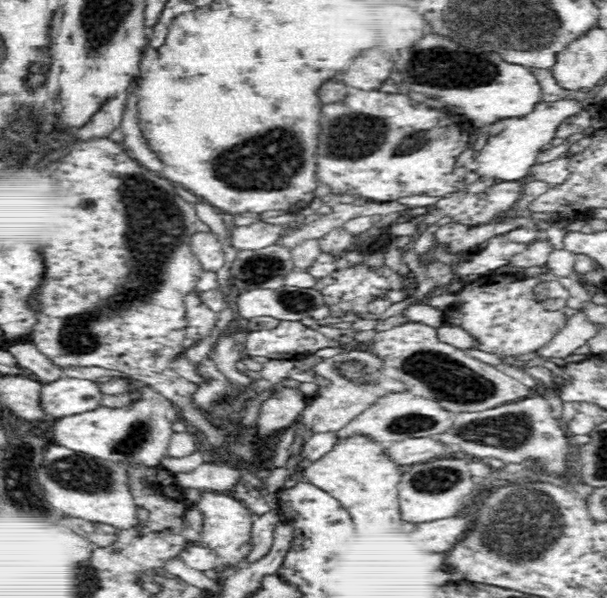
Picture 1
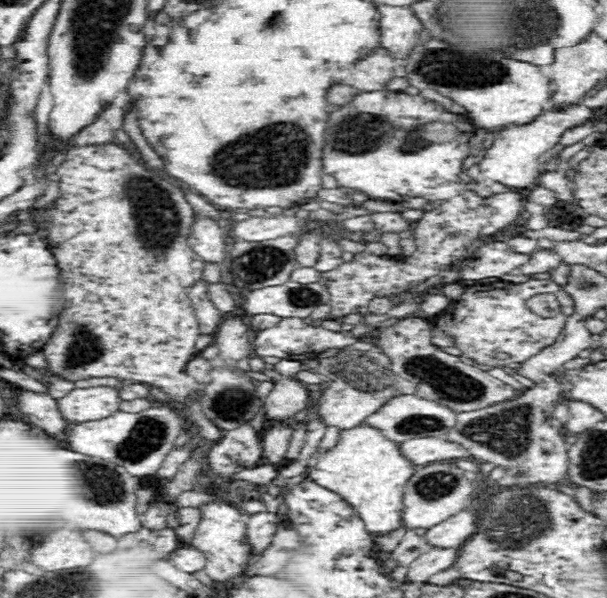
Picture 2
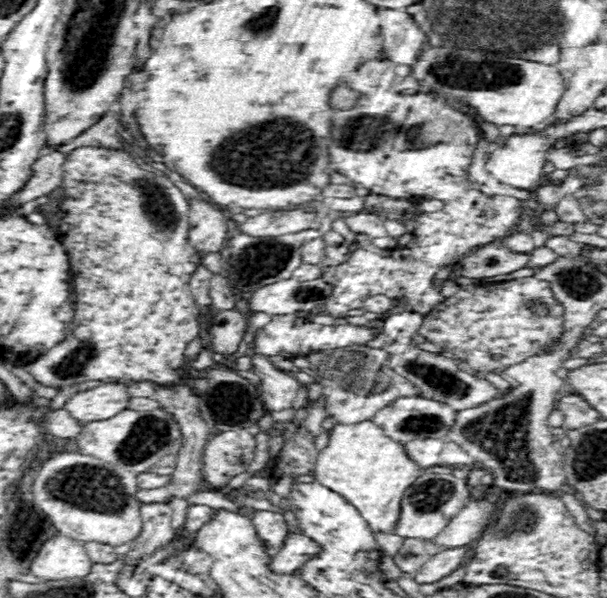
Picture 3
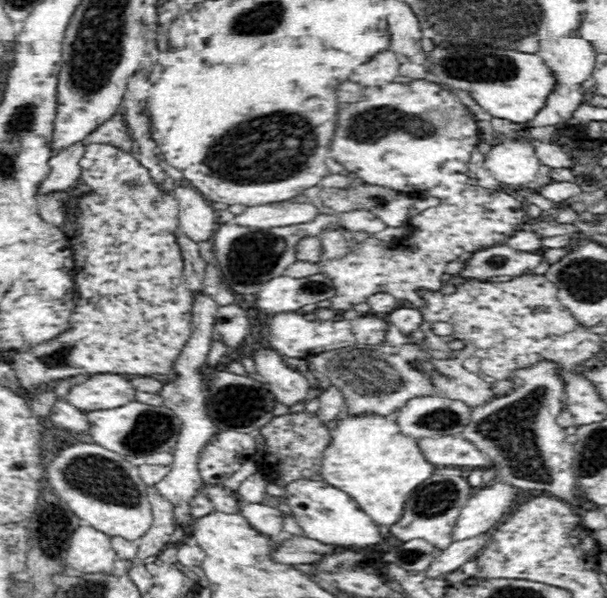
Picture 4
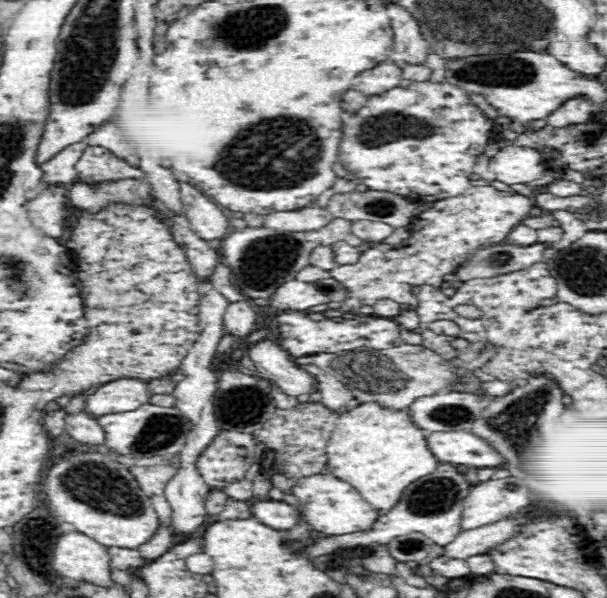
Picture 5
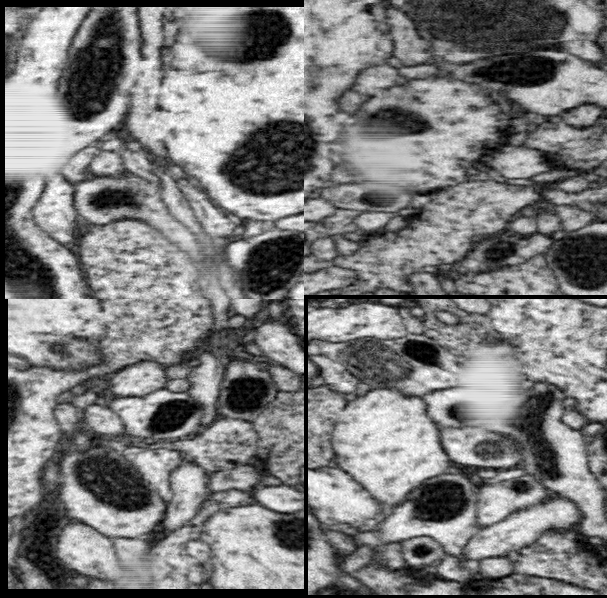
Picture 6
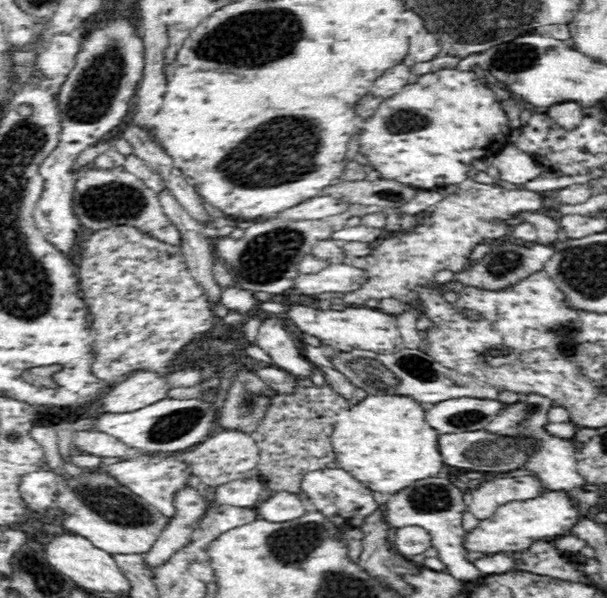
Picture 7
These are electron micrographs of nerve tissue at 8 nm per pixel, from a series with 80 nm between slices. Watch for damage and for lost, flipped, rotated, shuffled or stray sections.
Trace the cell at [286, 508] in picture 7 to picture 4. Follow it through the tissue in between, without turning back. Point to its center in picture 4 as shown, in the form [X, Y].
[266, 520]

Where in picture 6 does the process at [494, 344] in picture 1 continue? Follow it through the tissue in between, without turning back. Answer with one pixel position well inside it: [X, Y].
[555, 340]

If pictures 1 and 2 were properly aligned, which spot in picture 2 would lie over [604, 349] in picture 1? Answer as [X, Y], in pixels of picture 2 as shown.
[597, 357]

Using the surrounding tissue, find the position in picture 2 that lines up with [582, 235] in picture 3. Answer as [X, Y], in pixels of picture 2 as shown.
[586, 233]

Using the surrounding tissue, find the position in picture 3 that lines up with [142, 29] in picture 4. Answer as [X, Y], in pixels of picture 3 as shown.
[133, 34]

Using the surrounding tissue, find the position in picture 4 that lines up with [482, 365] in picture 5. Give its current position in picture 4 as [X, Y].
[480, 366]

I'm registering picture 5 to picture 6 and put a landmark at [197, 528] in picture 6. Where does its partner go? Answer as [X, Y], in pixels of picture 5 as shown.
[203, 543]

